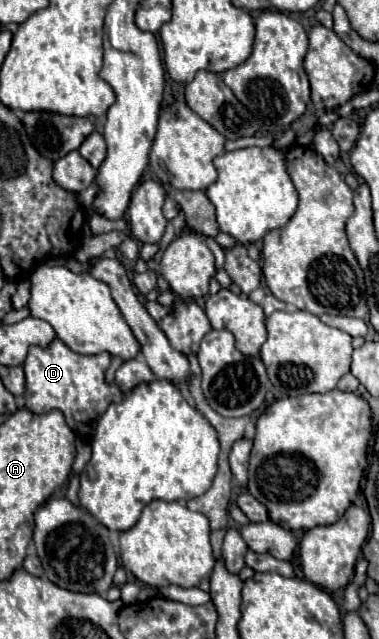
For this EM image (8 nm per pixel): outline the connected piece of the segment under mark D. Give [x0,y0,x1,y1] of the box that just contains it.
[23,338,123,440]

